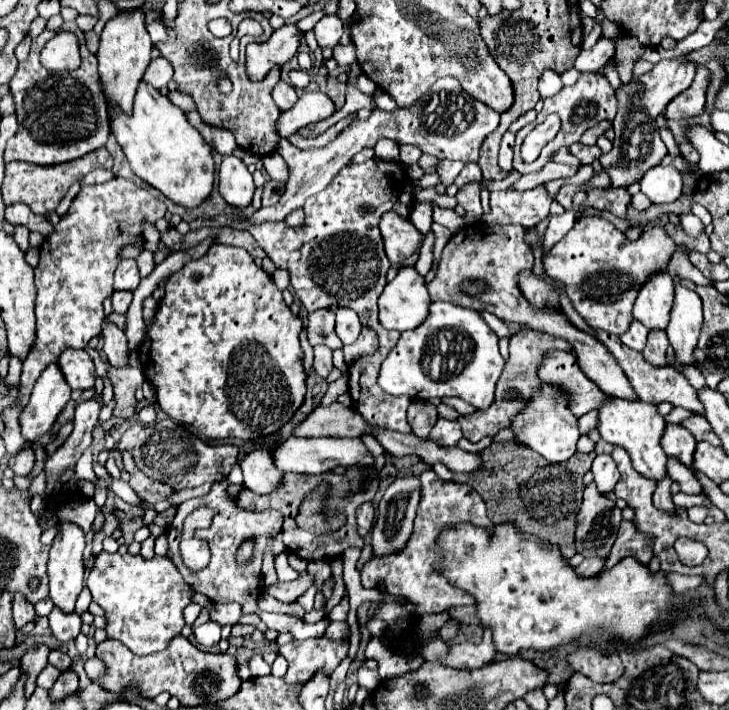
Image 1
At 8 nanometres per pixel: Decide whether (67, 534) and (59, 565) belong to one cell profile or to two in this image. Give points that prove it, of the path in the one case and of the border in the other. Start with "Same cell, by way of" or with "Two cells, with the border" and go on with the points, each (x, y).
Same cell, by way of (67, 550)

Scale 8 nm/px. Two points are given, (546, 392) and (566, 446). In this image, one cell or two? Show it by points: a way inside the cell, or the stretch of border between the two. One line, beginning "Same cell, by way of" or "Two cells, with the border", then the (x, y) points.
Same cell, by way of (555, 419)

